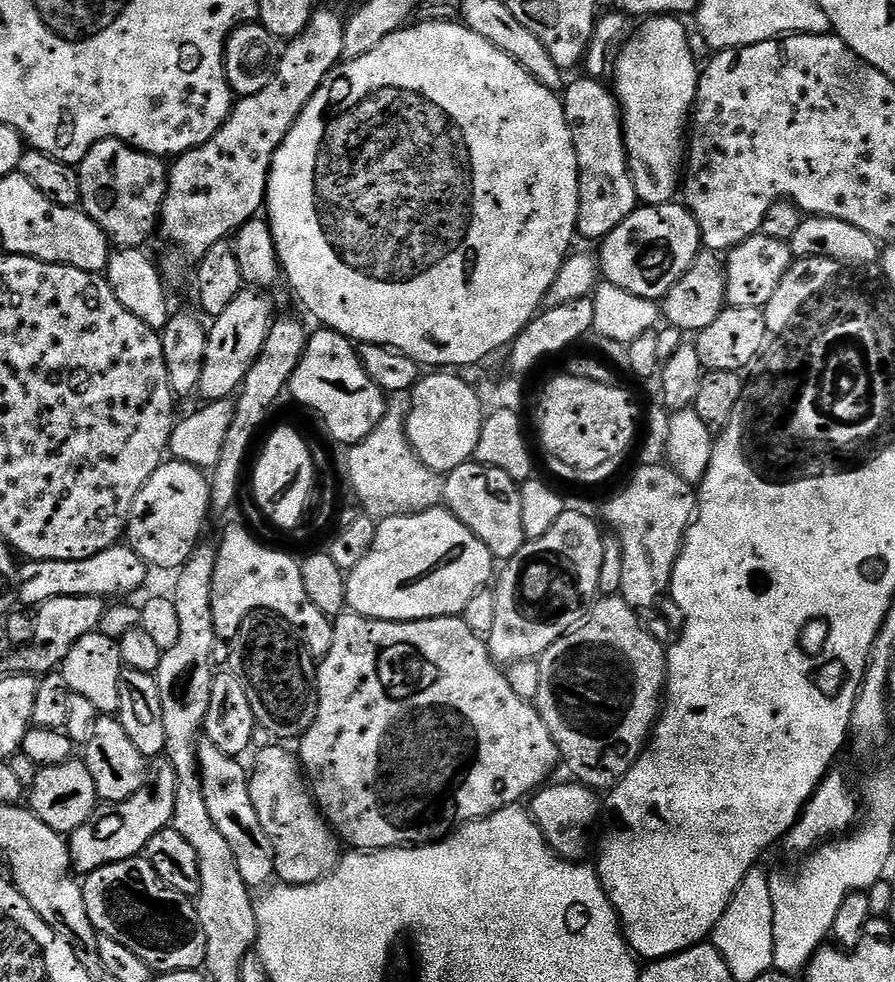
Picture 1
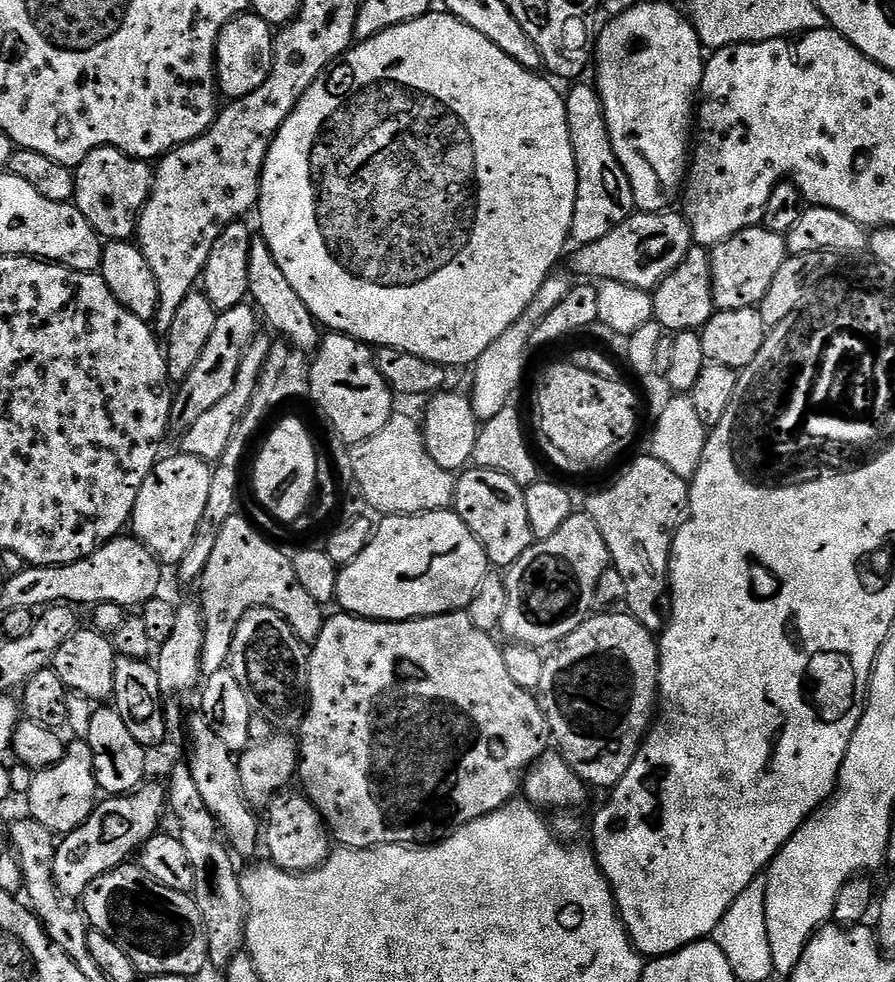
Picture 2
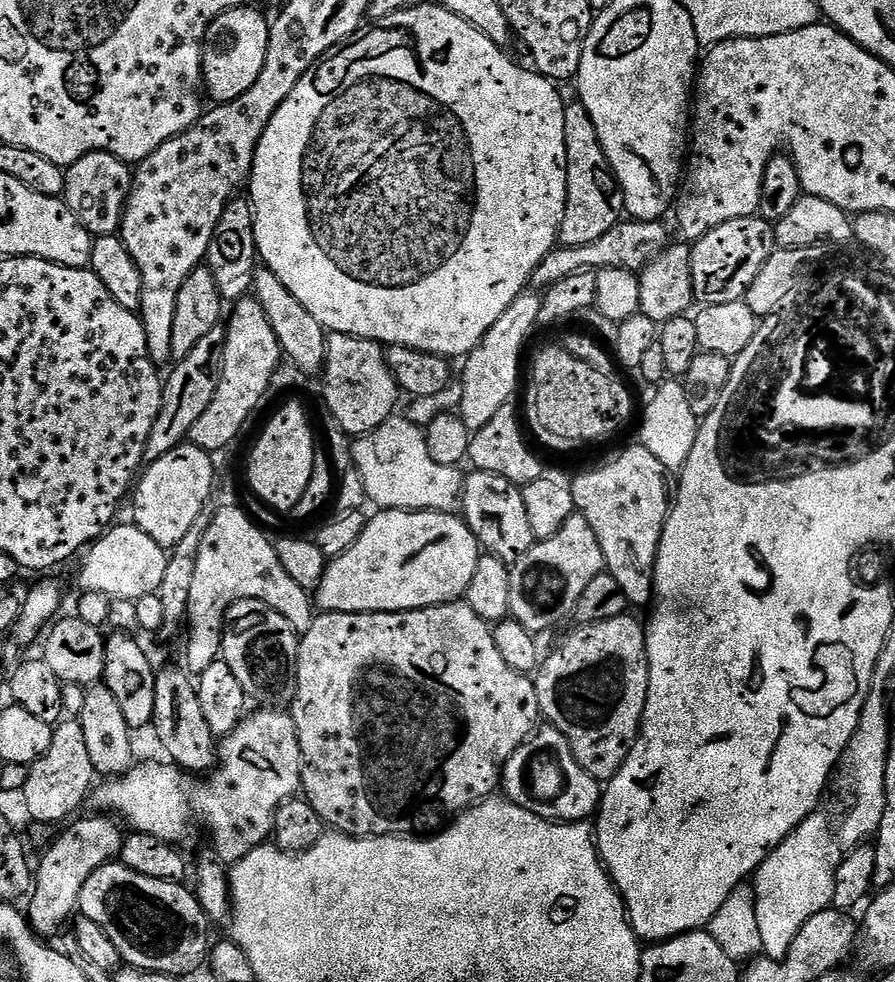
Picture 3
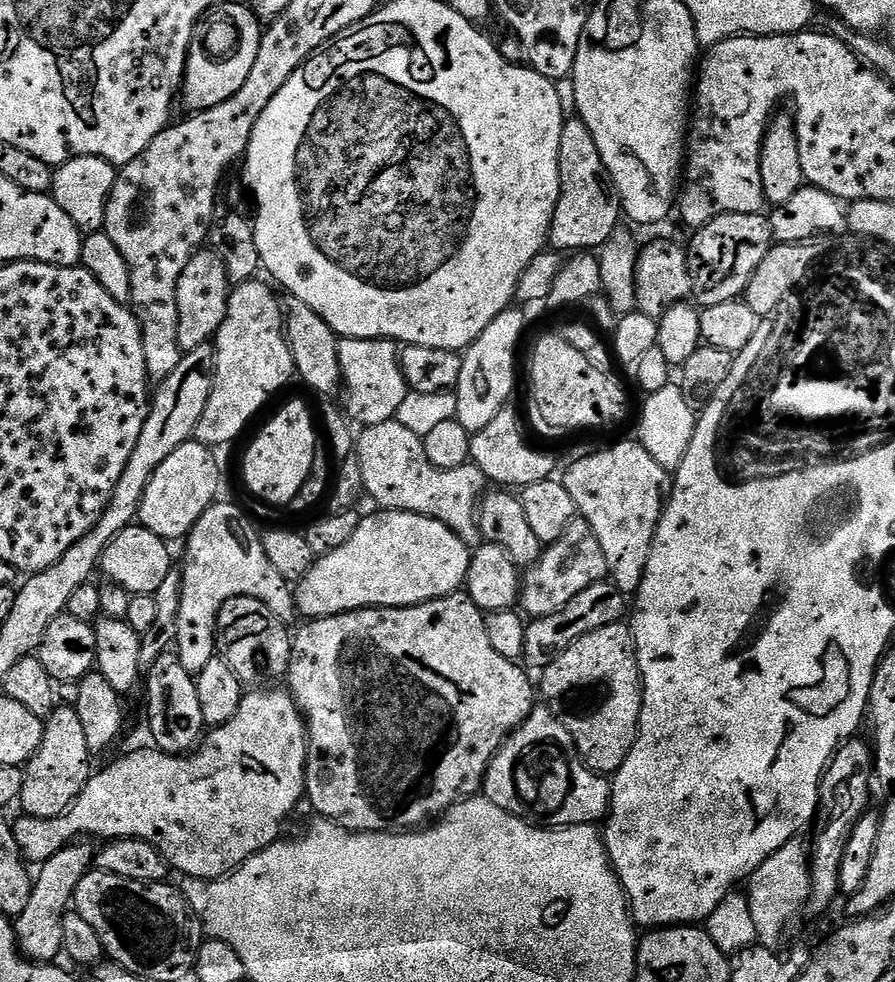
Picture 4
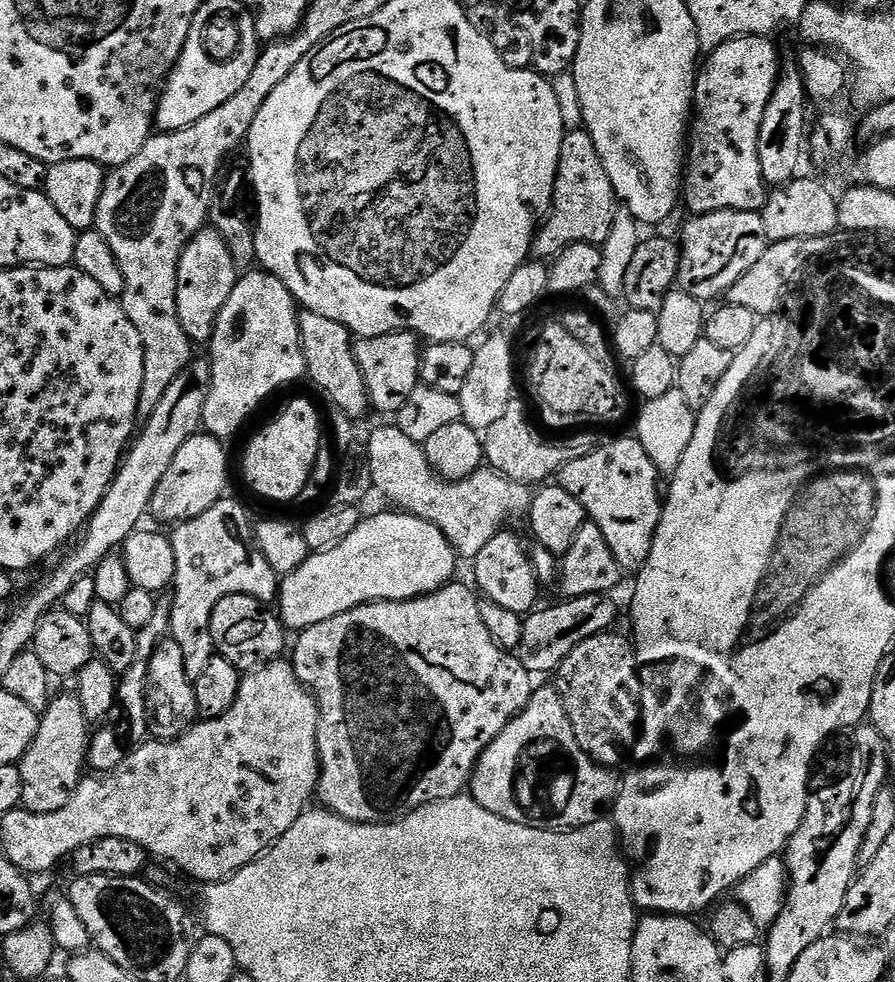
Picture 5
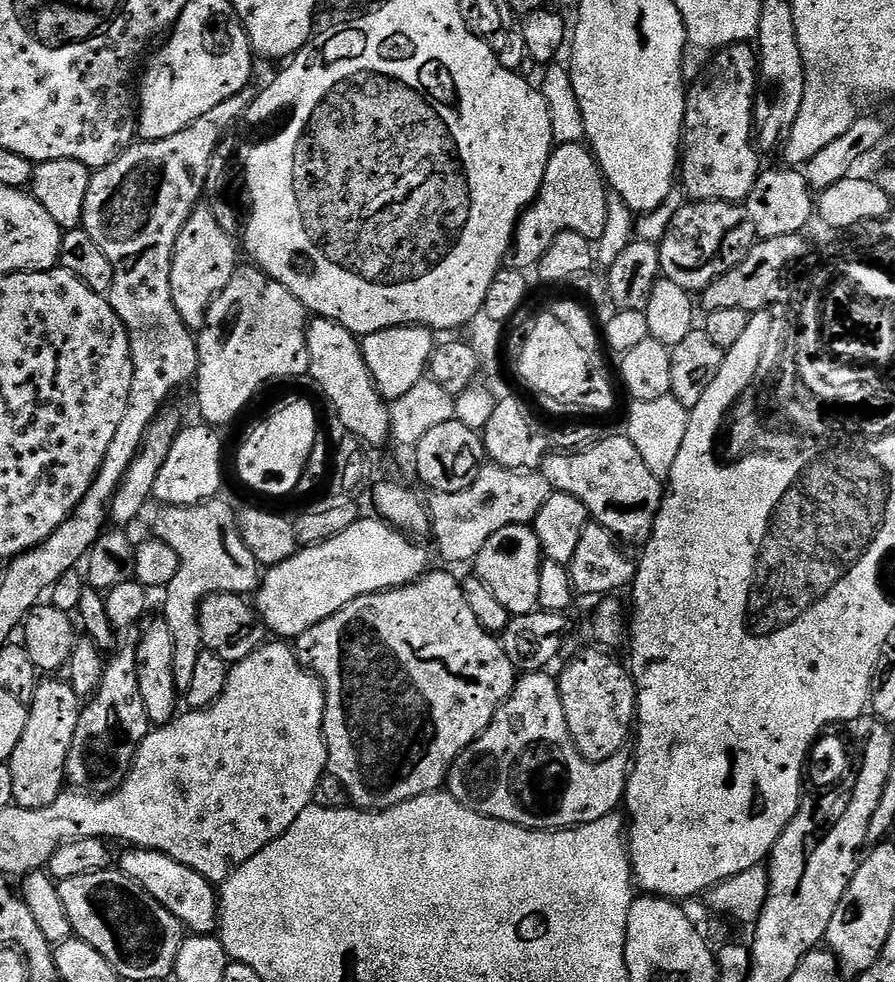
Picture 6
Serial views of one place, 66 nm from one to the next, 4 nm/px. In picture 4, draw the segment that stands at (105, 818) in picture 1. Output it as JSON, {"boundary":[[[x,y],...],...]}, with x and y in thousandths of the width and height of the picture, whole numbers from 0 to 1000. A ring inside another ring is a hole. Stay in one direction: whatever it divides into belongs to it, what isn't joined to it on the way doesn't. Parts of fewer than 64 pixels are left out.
{"boundary":[[[82,857],[75,859],[60,874],[44,881],[36,898],[34,919],[29,919],[29,927],[17,934],[18,960],[23,969],[34,978],[42,982],[57,982],[72,967],[69,955],[69,939],[72,932],[78,927],[85,911],[87,898],[92,898],[94,891],[104,883],[105,864],[98,857]]]}

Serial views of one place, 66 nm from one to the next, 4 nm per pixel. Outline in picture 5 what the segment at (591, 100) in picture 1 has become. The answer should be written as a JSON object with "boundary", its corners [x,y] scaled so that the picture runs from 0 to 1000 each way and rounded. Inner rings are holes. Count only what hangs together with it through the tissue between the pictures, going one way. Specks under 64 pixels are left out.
{"boundary":[[[655,132],[648,134],[631,133],[628,153],[623,157],[623,173],[619,181],[617,211],[600,231],[594,244],[593,260],[604,267],[616,266],[626,257],[646,246],[673,251],[686,230],[686,218],[691,214],[688,195],[668,161],[664,141]]]}

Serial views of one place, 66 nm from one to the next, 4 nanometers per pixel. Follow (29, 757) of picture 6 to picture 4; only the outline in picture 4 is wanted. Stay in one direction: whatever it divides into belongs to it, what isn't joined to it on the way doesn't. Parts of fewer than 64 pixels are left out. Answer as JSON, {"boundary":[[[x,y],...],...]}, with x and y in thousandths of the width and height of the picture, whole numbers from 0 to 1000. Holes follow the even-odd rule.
{"boundary":[[[67,719],[54,730],[49,738],[47,760],[27,782],[25,809],[20,816],[26,830],[38,833],[60,833],[72,828],[92,809],[96,796],[105,789],[103,782],[105,768],[96,760],[96,747],[92,744],[92,734],[84,720]]]}

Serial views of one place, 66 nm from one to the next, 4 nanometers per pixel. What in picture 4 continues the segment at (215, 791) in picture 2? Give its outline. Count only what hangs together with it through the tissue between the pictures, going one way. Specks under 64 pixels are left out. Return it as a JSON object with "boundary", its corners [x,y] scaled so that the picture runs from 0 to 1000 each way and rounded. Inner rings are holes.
{"boundary":[[[196,663],[181,666],[181,670],[177,670],[177,674],[172,674],[172,678],[164,681],[163,684],[163,701],[165,697],[165,741],[170,744],[169,757],[173,759],[178,765],[189,766],[191,770],[207,769],[222,759],[226,751],[230,745],[230,738],[226,731],[226,718],[221,716],[221,703],[217,689],[208,686],[208,678],[203,678],[201,669]]]}

